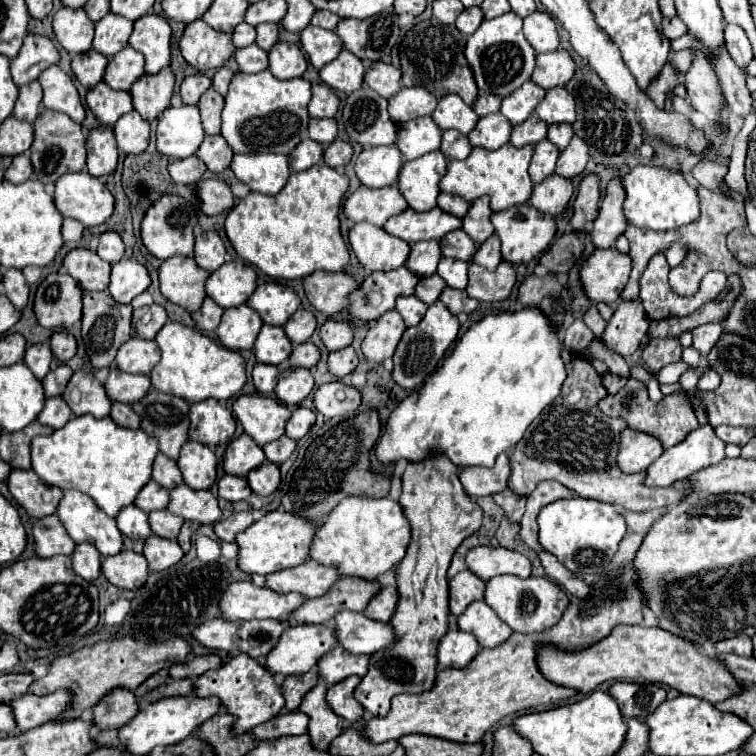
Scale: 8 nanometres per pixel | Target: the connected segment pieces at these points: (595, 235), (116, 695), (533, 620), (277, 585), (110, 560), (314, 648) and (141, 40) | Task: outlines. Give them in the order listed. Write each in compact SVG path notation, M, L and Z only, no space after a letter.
M620 178L608 182L606 198L600 204L598 218L592 228L592 242L596 248L610 248L614 240L624 234L628 220L624 220L624 188Z
M114 688L94 706L94 724L98 728L122 728L138 712L138 700L132 690Z
M496 576L486 582L486 592L484 592L484 602L514 630L522 634L532 634L532 632L542 632L550 626L554 626L564 608L568 606L568 596L566 592L554 584L548 578L518 578L518 576Z
M306 560L300 566L268 574L266 586L276 592L300 592L306 598L316 598L328 592L336 580L340 580L340 572L336 572L336 568L322 566L316 560Z
M118 552L102 560L102 574L106 580L124 590L140 588L148 578L146 558L136 552Z
M294 624L284 630L266 666L272 674L306 674L336 644L336 630L324 624Z
M146 14L134 22L130 46L144 54L148 74L156 74L170 64L170 36L172 30L162 16Z

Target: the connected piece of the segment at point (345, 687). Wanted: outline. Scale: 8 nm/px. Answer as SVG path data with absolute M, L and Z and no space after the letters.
M348 676L348 680L340 680L340 684L334 684L328 688L326 700L330 708L346 720L346 724L354 724L364 716L364 708L354 700L354 688L358 686L360 676Z

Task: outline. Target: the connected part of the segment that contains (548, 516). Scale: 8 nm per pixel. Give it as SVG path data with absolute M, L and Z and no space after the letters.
M580 496L556 500L554 504L544 506L538 514L538 526L540 544L574 574L594 574L610 564L618 552L622 536L626 534L624 516L614 508L614 504Z

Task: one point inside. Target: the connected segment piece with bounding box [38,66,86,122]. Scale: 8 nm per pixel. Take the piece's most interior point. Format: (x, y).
(60, 94)

